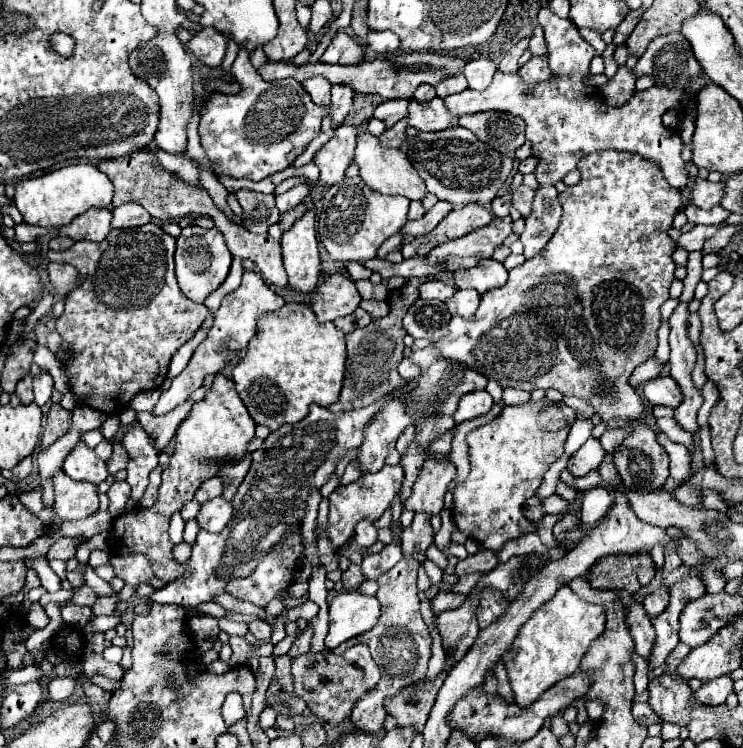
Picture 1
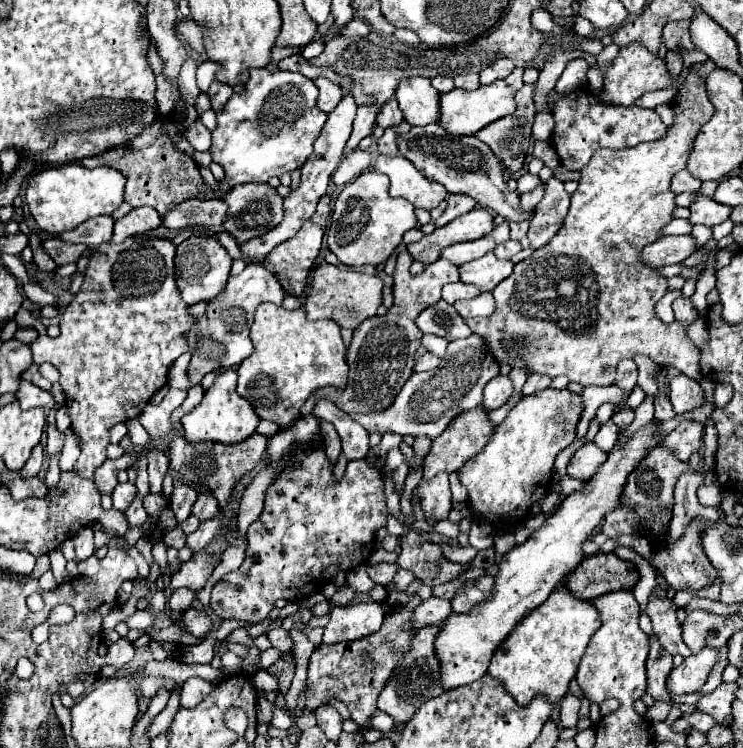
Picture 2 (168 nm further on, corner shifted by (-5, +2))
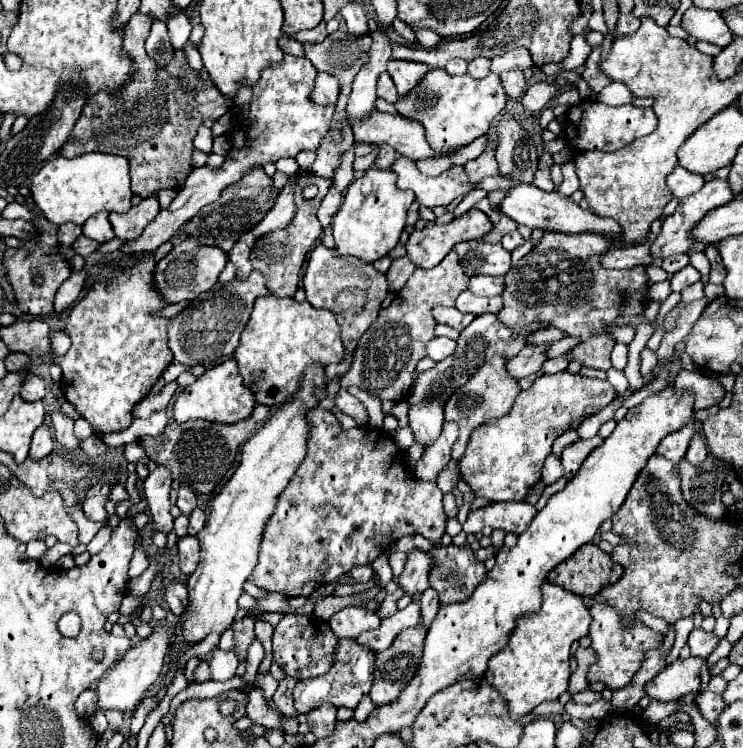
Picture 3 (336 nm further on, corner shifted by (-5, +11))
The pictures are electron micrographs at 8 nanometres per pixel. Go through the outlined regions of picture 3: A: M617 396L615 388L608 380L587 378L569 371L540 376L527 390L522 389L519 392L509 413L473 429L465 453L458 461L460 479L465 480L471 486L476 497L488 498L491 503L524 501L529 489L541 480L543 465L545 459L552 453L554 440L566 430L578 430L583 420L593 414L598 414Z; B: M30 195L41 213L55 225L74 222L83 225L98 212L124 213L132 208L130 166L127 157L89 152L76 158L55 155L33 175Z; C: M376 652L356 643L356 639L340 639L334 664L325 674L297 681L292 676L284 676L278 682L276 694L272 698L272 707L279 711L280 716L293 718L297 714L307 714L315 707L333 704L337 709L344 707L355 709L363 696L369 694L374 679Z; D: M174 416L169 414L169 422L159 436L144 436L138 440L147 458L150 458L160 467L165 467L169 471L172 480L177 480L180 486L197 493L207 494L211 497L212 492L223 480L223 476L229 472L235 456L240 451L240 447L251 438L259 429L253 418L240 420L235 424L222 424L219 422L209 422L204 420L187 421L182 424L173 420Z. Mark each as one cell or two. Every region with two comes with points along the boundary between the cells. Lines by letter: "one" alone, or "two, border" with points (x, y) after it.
A: one
B: one
C: two, border (298, 681), (294, 684), (291, 692), (293, 707), (298, 713)
D: one

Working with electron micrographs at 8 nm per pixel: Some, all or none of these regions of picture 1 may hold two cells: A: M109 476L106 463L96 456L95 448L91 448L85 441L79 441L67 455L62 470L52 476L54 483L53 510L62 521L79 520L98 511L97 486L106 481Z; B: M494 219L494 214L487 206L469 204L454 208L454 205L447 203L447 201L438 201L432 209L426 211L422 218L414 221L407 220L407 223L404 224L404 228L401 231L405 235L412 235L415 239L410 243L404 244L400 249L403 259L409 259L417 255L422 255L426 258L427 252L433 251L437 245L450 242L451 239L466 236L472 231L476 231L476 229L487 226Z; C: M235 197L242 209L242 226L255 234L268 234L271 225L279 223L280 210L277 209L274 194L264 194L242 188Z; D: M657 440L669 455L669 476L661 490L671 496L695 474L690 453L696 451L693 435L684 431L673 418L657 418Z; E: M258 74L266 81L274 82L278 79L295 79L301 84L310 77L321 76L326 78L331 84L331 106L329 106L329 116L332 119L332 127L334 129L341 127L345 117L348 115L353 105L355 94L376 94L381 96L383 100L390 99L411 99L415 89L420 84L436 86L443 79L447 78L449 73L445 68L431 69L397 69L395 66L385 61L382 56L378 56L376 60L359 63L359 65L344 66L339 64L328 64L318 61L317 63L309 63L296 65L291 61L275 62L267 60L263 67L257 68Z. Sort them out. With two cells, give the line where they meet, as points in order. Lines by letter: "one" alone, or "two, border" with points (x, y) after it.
A: two, border (62, 470), (75, 480), (93, 482), (96, 486)
B: two, border (454, 208), (432, 230), (415, 238)
C: one
D: two, border (658, 428), (670, 439), (683, 444), (689, 453)
E: two, border (331, 86), (335, 83), (345, 83), (355, 93)

